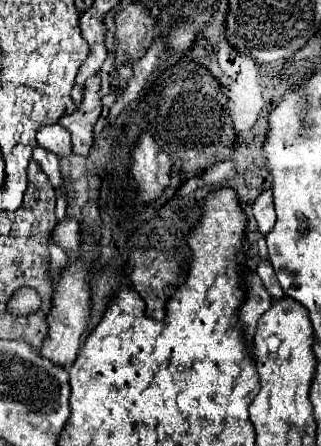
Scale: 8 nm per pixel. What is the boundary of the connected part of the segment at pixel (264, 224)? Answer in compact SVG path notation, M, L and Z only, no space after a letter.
M263 189L261 195L255 199L253 215L257 219L259 231L265 235L271 229L271 225L275 223L275 207L273 207L273 191L271 189Z

